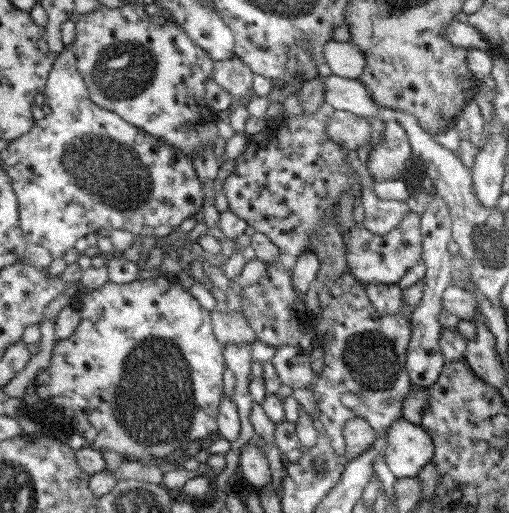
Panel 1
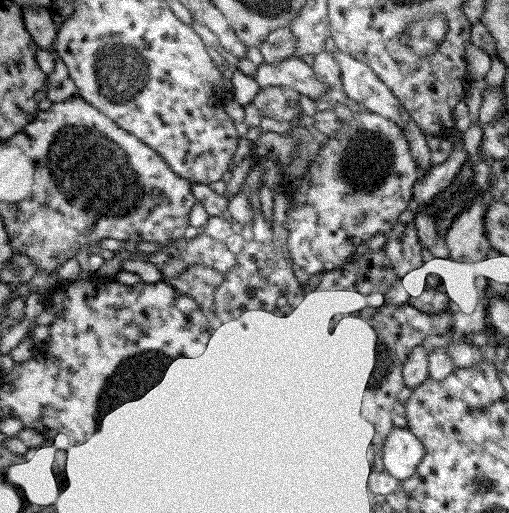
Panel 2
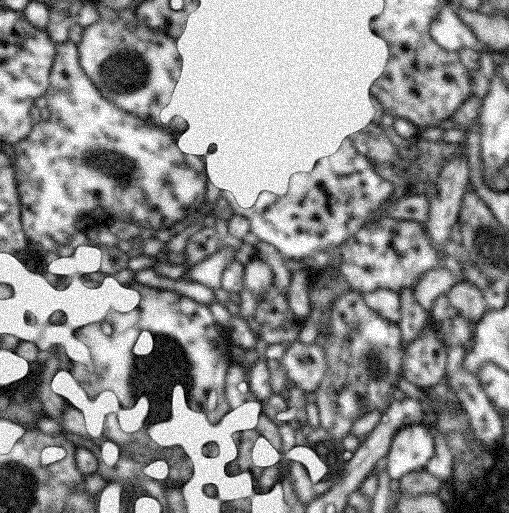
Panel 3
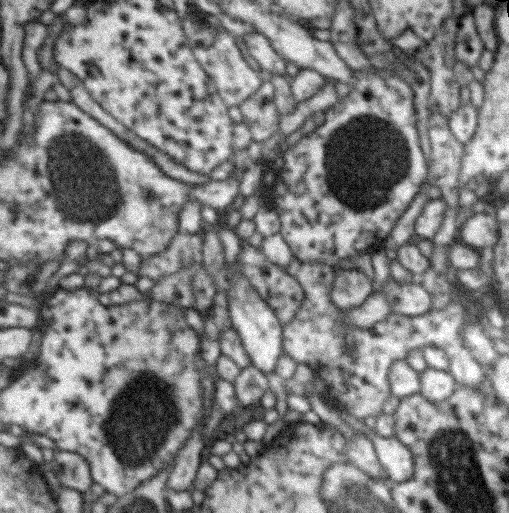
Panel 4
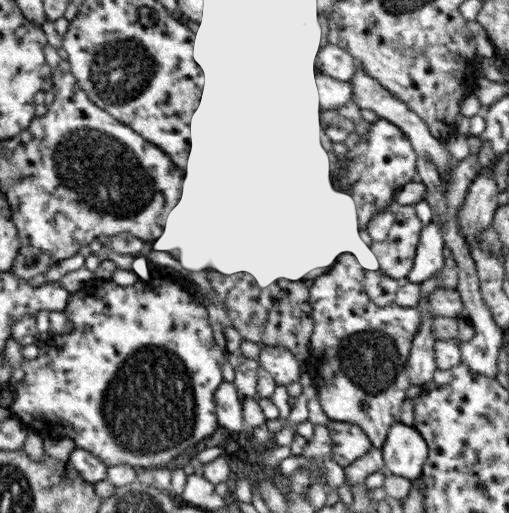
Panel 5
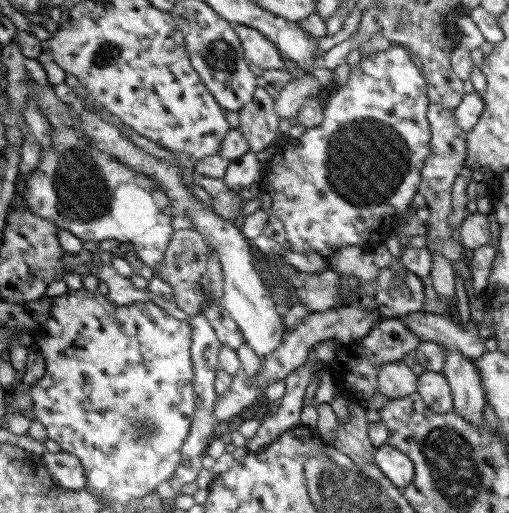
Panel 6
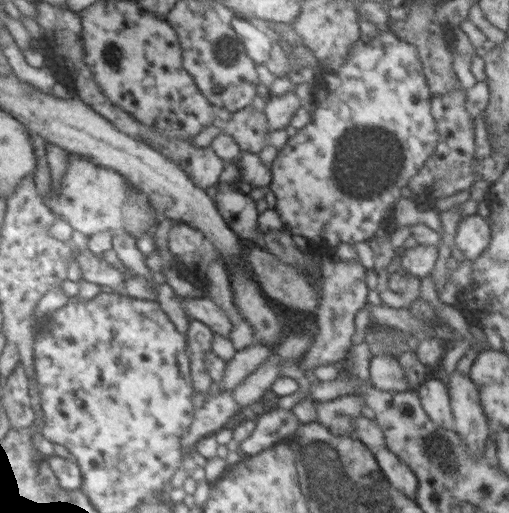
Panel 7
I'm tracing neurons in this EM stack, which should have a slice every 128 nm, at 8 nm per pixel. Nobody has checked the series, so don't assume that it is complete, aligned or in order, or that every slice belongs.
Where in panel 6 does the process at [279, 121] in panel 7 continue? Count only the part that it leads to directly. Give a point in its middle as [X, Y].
[288, 104]

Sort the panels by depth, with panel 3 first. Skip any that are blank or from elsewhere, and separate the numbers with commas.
3, 1, 5, 2, 4, 6, 7

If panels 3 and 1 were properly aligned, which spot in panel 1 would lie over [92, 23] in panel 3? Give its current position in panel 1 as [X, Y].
[92, 23]

